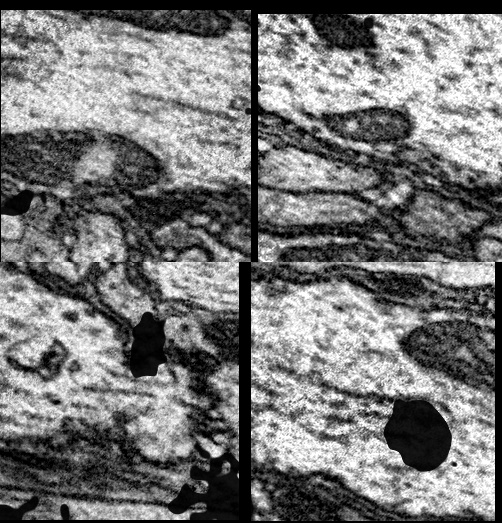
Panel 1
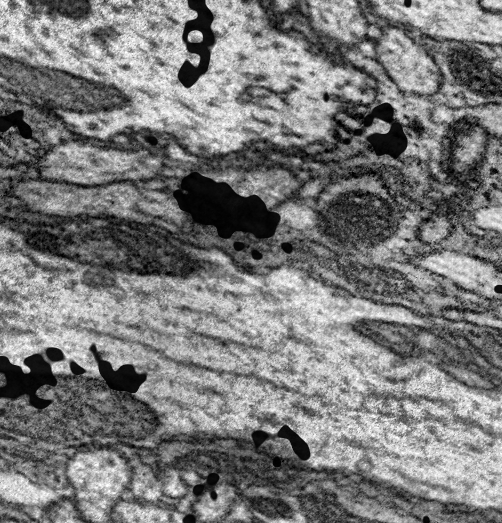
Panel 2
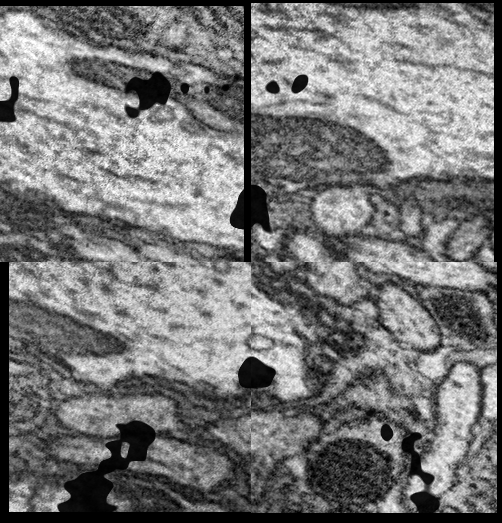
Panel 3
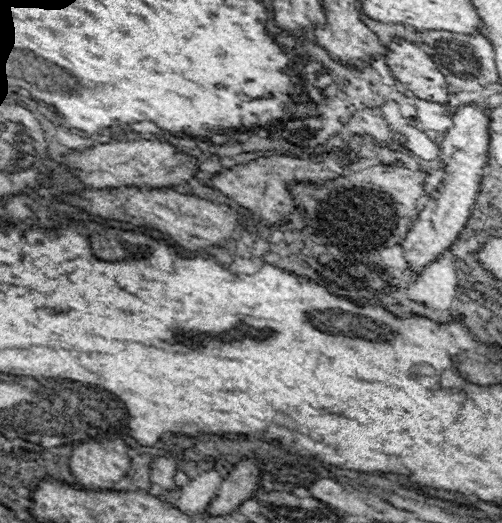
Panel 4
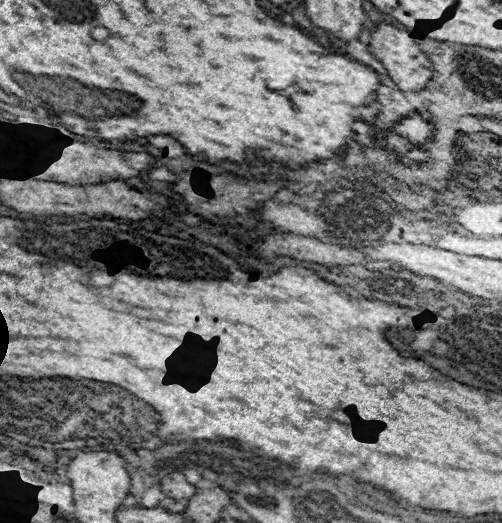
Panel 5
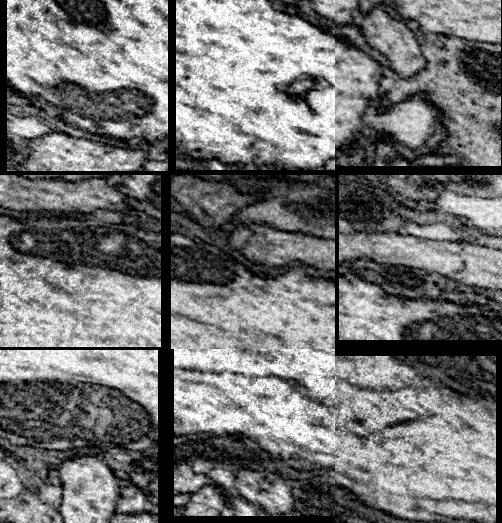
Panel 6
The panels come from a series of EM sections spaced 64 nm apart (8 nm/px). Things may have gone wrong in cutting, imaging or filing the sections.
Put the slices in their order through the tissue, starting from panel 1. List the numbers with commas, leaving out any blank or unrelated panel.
1, 6, 5, 2, 3, 4

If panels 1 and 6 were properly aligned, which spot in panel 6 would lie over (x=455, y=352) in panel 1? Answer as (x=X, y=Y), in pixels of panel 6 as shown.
(x=457, y=361)

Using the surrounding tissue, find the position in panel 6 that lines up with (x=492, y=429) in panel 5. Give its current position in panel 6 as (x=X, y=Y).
(x=486, y=436)

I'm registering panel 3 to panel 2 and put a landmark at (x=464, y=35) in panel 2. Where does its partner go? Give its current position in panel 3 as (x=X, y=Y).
(x=459, y=286)

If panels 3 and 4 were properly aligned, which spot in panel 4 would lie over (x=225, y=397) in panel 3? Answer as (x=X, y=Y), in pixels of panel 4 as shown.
(x=217, y=147)

